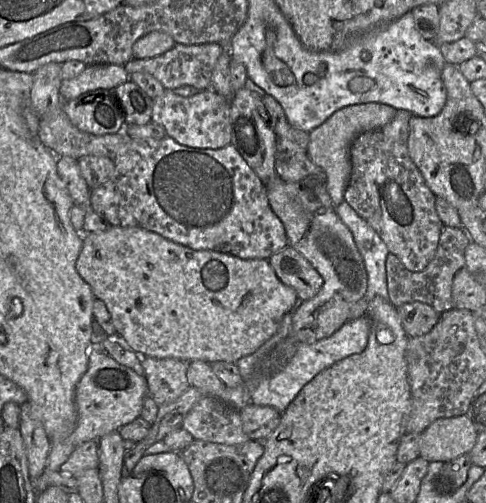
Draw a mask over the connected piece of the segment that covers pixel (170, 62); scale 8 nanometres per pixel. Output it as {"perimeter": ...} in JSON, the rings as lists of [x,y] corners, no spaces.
{"perimeter":[[[205,43],[198,45],[176,44],[172,49],[153,58],[133,58],[124,65],[124,68],[129,75],[136,72],[152,75],[167,90],[175,90],[183,86],[192,86],[199,91],[203,91],[211,87],[214,67],[224,51],[225,48],[223,48],[223,45],[220,43]]]}

